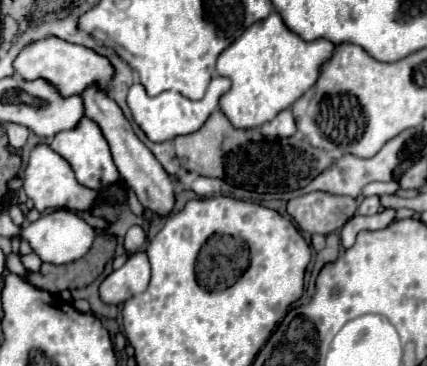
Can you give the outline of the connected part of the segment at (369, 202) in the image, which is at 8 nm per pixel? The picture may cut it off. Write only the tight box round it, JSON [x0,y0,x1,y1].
[358,197,380,215]

